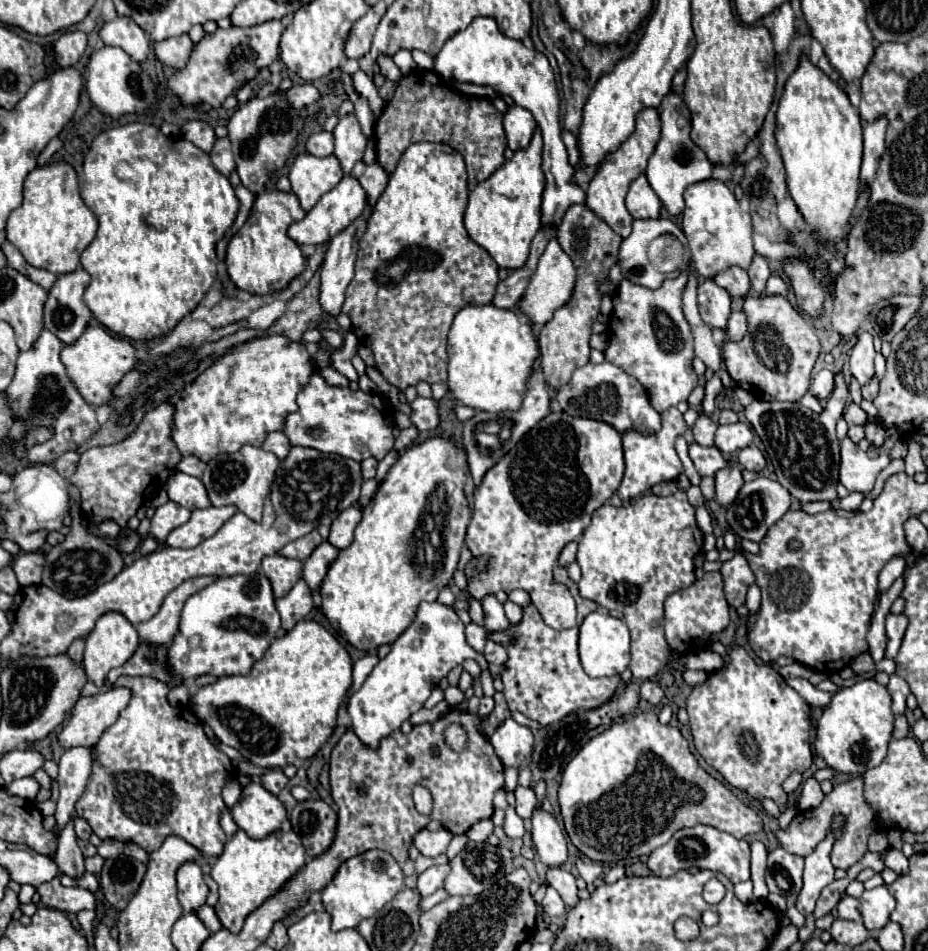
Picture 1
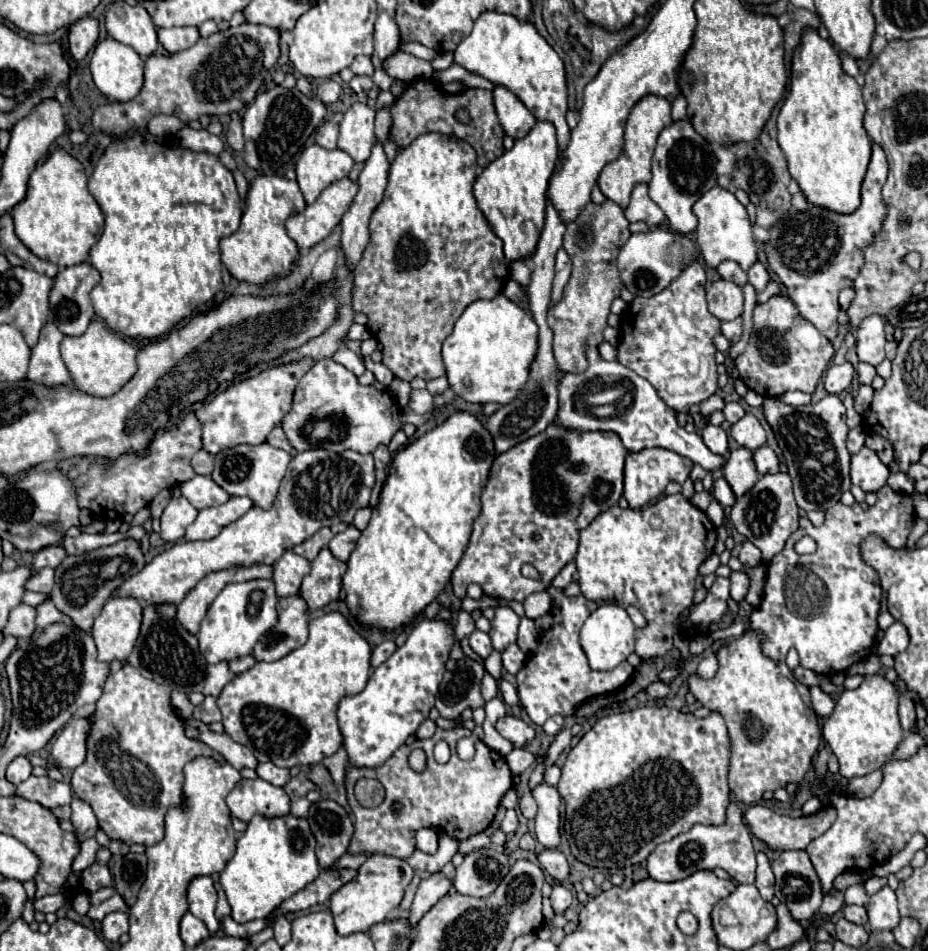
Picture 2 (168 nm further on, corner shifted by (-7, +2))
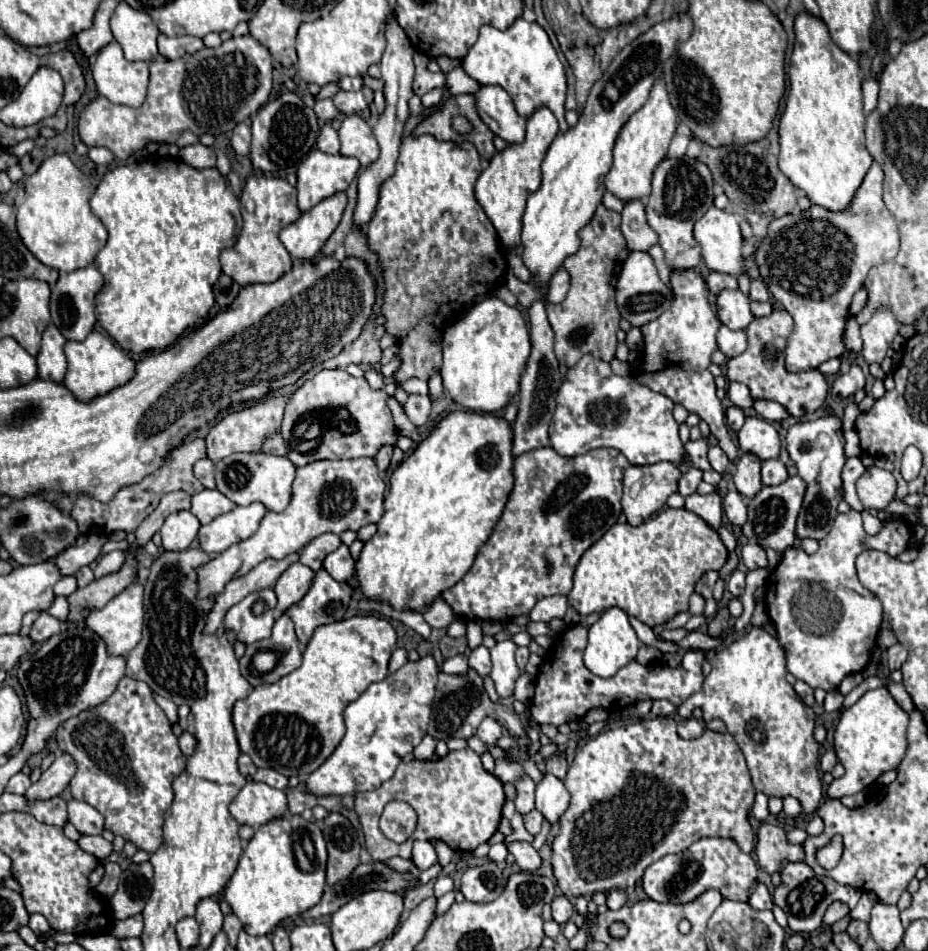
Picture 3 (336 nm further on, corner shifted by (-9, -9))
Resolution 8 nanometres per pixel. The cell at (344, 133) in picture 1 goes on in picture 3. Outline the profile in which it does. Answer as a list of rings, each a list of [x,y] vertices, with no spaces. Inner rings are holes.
[[[347,115],[339,127],[341,155],[357,157],[363,167],[371,165],[379,155],[379,145],[371,127],[359,115]]]

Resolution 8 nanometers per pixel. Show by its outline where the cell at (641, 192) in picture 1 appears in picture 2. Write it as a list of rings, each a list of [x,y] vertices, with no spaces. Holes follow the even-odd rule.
[[[637,184],[631,194],[631,202],[625,210],[625,216],[629,222],[643,220],[647,226],[661,226],[665,222],[663,210],[649,198],[647,184]]]

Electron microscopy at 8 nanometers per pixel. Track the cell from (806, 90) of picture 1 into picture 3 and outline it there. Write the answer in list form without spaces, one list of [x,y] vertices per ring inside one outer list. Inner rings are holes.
[[[801,11],[795,17],[795,45],[789,67],[789,95],[785,111],[779,119],[779,167],[789,177],[793,185],[803,189],[811,203],[817,203],[829,211],[843,211],[855,191],[859,189],[865,173],[869,171],[873,157],[865,147],[865,113],[861,101],[861,75],[859,63],[845,51],[841,51],[829,37],[827,25],[811,15]]]

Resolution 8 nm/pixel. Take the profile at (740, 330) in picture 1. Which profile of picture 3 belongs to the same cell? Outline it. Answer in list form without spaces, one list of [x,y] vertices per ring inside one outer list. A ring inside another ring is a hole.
[[[721,325],[719,333],[717,333],[717,343],[719,343],[719,349],[727,357],[737,357],[737,355],[741,355],[747,349],[745,331],[731,331],[725,325]]]

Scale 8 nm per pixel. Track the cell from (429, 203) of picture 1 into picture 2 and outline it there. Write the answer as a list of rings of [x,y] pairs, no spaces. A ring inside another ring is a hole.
[[[437,132],[421,134],[395,156],[383,202],[371,216],[371,240],[355,266],[353,310],[369,318],[367,328],[381,344],[383,364],[399,380],[411,382],[413,378],[433,380],[445,376],[441,346],[451,334],[459,312],[471,300],[491,300],[491,296],[497,296],[509,278],[503,244],[489,228],[473,196],[475,174],[477,156],[469,144]]]

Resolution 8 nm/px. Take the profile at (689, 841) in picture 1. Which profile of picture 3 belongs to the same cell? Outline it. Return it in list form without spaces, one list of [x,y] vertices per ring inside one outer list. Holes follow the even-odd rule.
[[[701,839],[679,855],[667,855],[645,869],[643,891],[659,903],[689,903],[709,889],[719,891],[725,899],[747,901],[749,887],[757,879],[757,865],[751,855],[743,853],[733,839]]]

